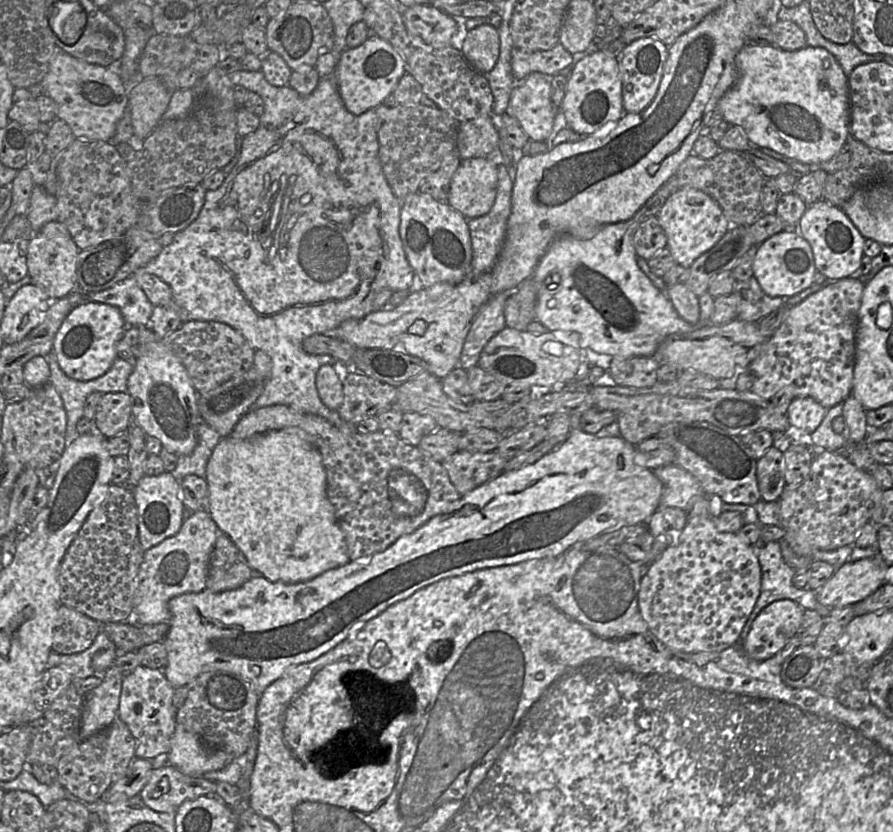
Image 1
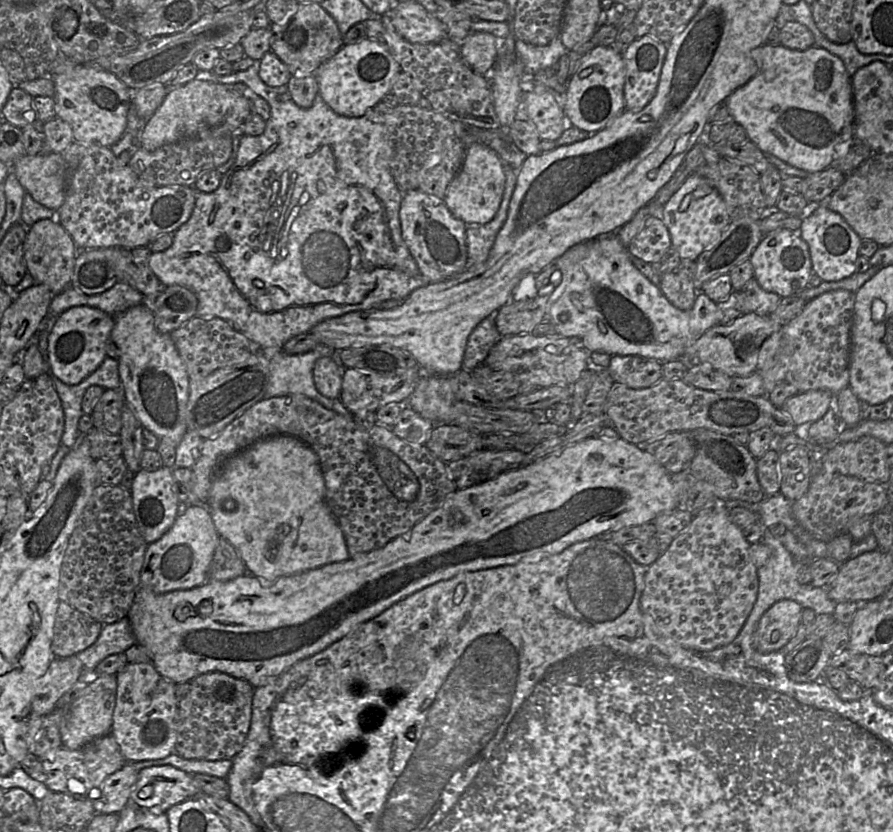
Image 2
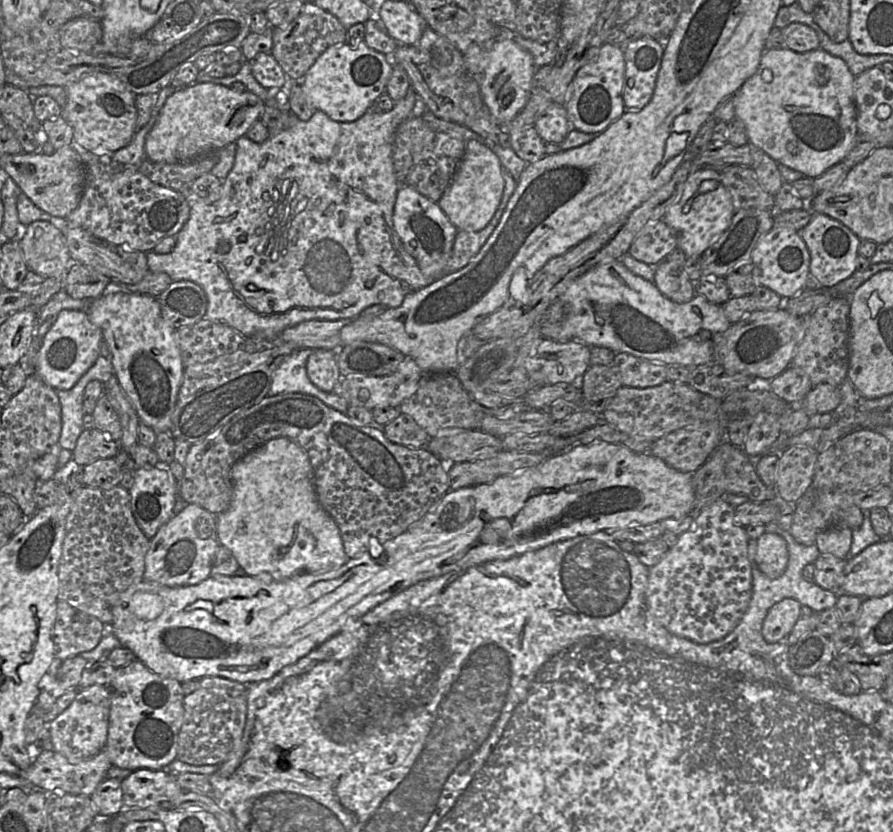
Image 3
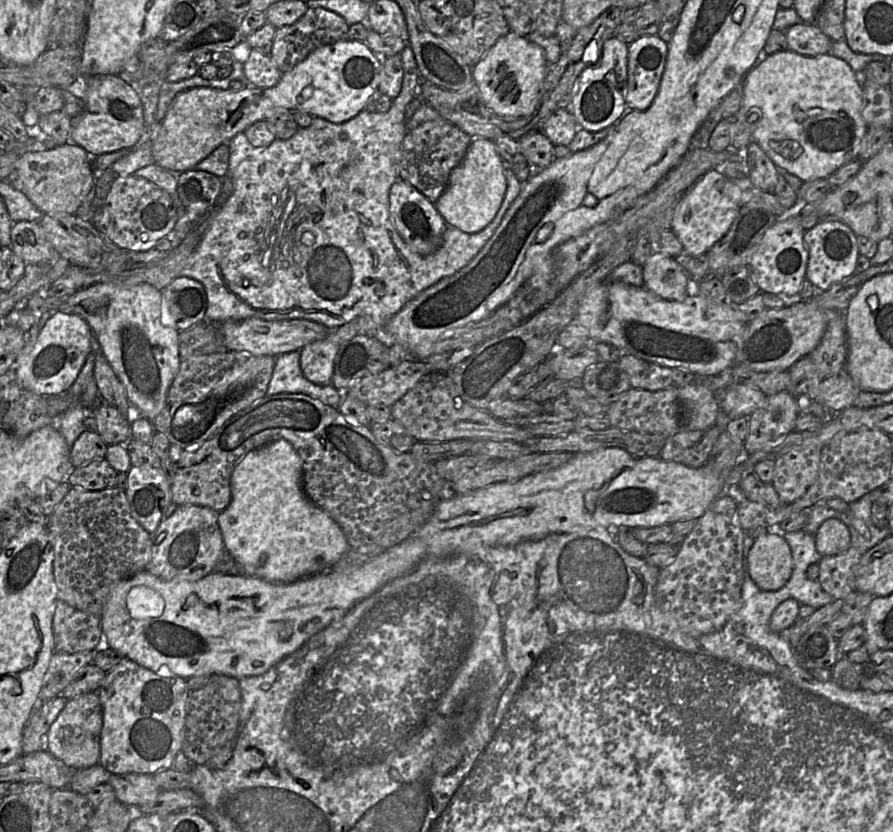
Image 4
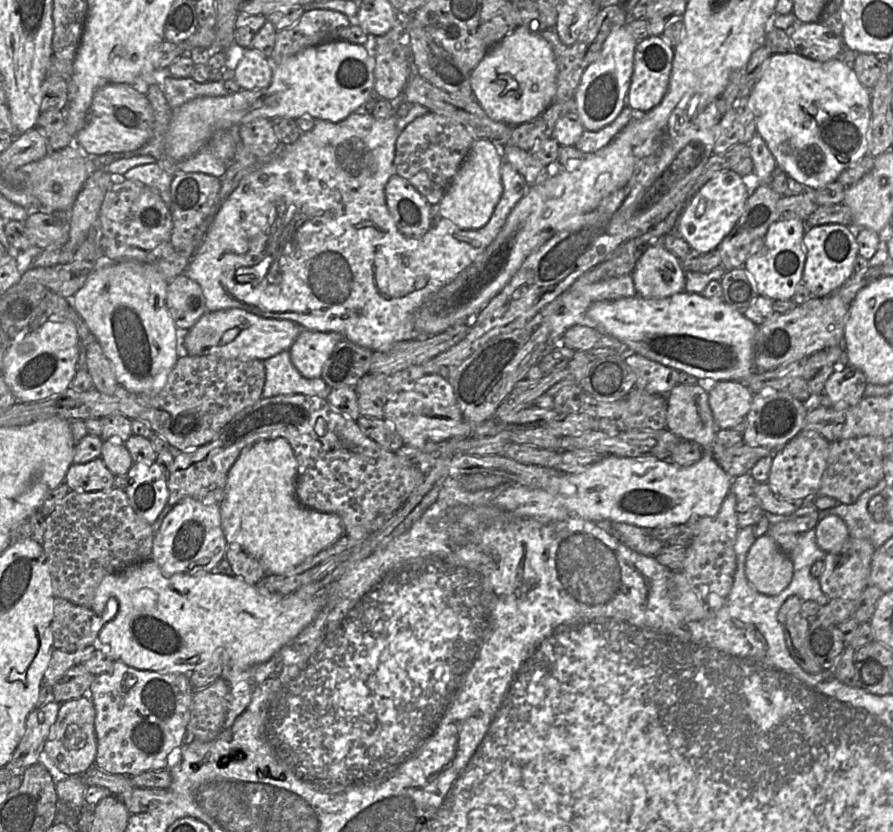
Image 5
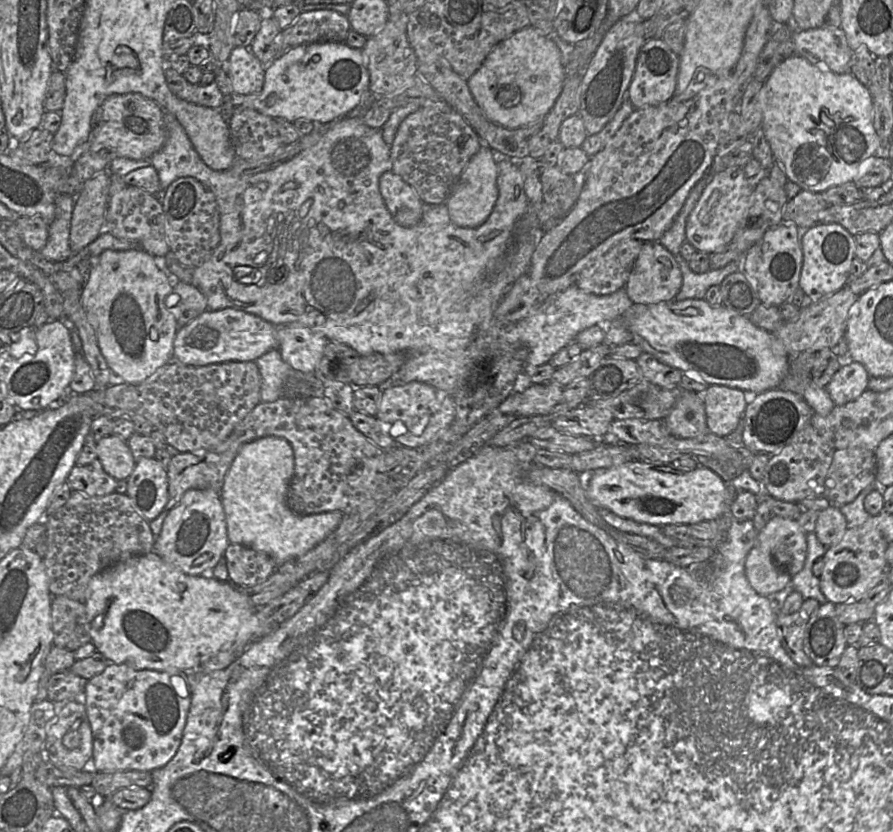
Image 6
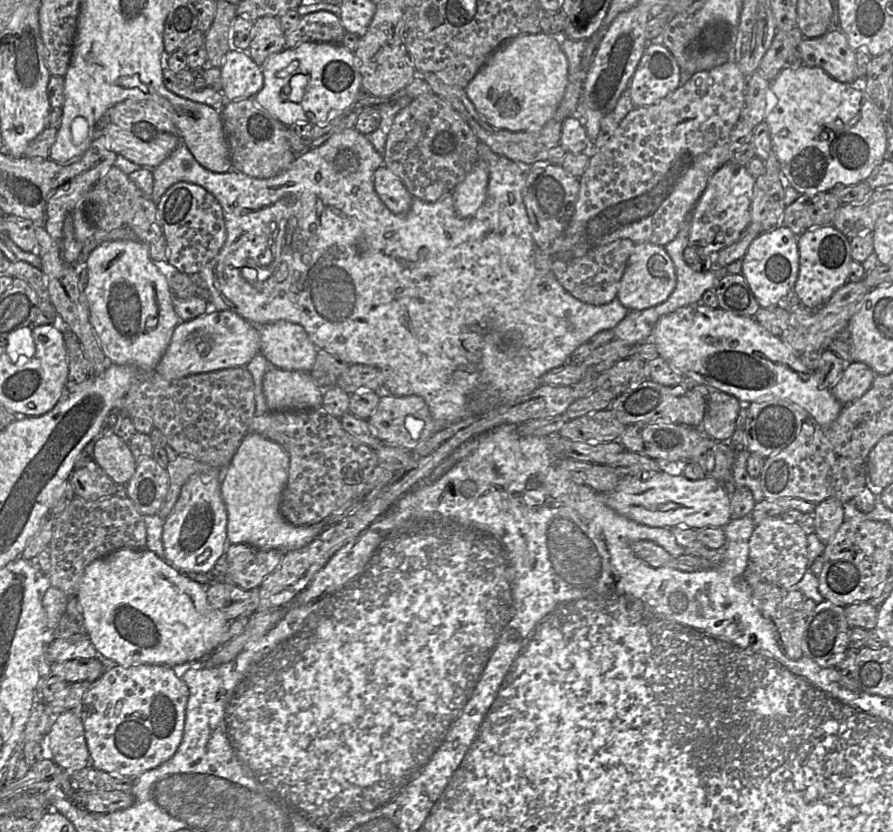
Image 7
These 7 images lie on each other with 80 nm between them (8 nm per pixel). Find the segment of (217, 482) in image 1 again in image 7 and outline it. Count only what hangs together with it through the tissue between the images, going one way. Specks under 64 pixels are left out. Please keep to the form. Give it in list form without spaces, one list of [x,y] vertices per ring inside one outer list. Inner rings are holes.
[[[253,432],[244,437],[222,474],[221,495],[228,515],[227,539],[230,544],[249,544],[260,550],[287,552],[306,546],[325,530],[325,523],[295,526],[283,518],[281,500],[289,467],[289,454],[278,443]]]

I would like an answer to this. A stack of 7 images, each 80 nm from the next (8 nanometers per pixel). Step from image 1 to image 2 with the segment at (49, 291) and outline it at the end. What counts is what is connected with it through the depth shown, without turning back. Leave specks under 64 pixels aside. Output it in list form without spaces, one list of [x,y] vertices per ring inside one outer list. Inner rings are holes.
[[[42,219],[27,228],[23,249],[27,271],[36,284],[48,286],[53,294],[58,294],[70,286],[79,250],[70,234],[57,220]]]

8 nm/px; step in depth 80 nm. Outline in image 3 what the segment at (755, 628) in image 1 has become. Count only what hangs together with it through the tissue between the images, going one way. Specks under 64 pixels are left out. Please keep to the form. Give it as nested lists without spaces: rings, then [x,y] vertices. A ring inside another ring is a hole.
[[[784,598],[768,611],[762,626],[762,635],[769,643],[786,641],[801,617],[802,604],[794,598]]]

